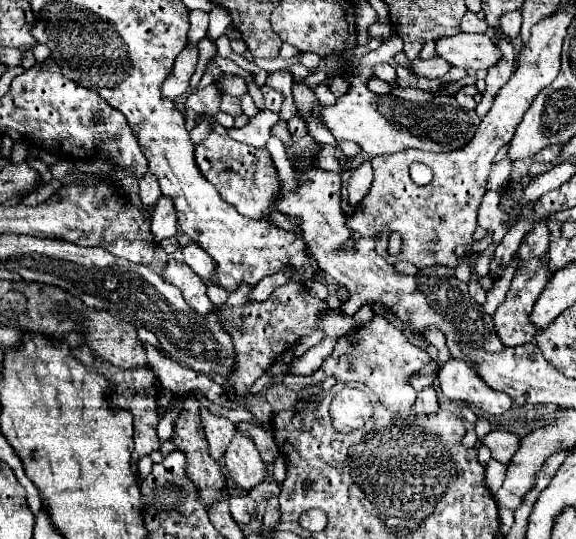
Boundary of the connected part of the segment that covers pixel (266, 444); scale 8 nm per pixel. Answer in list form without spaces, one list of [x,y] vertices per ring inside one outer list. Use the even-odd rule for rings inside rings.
[[[243,422],[243,424],[237,424],[237,428],[243,430],[243,432],[247,432],[247,434],[251,434],[257,450],[261,452],[263,462],[269,466],[269,464],[275,460],[277,452],[279,452],[279,450],[277,450],[277,444],[275,444],[275,440],[273,440],[271,430],[269,430],[269,432],[263,432],[259,426],[251,426],[251,424],[245,424],[245,422]]]

